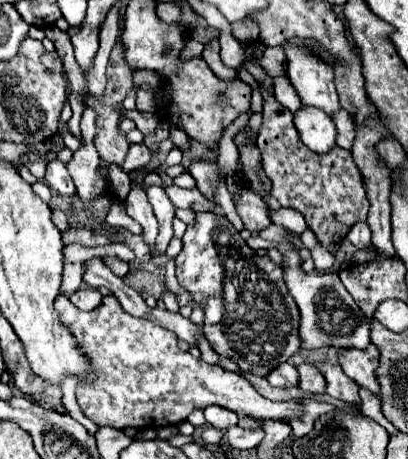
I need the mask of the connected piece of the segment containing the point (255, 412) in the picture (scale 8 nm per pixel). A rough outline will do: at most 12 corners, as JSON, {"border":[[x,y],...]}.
{"border":[[113,294],[55,300],[95,374],[83,414],[119,430],[171,426],[211,404],[291,422],[243,374],[179,350]]}

